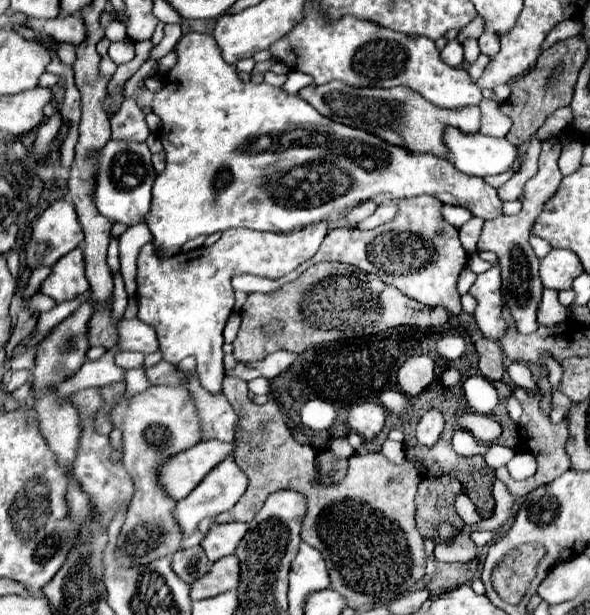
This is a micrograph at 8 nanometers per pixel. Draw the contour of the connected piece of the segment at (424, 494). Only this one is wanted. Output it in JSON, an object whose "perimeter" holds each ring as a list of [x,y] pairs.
{"perimeter":[[[437,477],[437,479],[423,479],[417,491],[417,529],[423,537],[433,539],[435,527],[441,521],[451,521],[455,531],[463,529],[463,521],[459,519],[457,511],[453,509],[453,497],[457,493],[465,493],[463,485],[453,477]]]}

